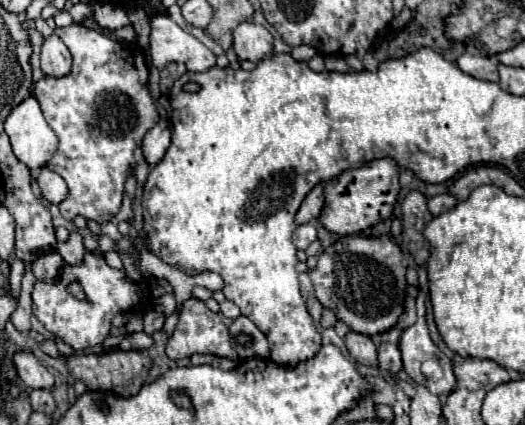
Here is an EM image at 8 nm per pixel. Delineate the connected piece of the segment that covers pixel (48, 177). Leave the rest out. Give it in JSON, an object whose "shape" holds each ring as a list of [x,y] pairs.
{"shape":[[[44,167],[44,169],[40,171],[40,175],[38,175],[36,181],[38,181],[40,189],[42,189],[42,195],[44,195],[50,203],[60,205],[60,203],[68,197],[68,185],[66,185],[66,181],[64,181],[58,173],[50,171],[48,167]]]}

